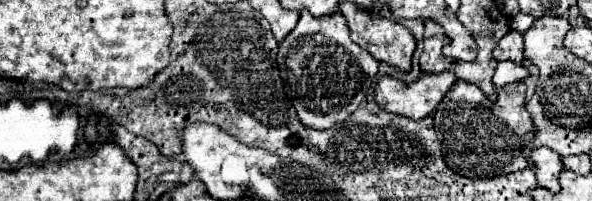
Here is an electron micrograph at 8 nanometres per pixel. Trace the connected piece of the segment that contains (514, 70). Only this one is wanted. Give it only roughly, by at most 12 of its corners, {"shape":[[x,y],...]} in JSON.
{"shape":[[498,63],[492,82],[502,88],[528,76],[524,64]]}

